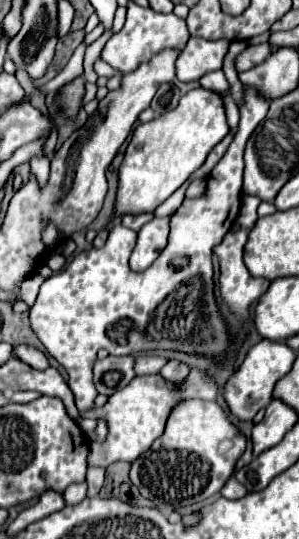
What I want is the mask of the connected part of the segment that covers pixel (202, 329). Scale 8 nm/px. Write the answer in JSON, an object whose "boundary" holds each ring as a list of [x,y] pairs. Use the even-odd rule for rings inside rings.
{"boundary":[[[245,87],[245,103],[239,109],[241,121],[239,121],[239,131],[235,139],[231,141],[223,159],[207,175],[205,193],[197,199],[185,199],[173,213],[169,245],[163,249],[163,253],[151,267],[139,273],[129,269],[129,255],[135,247],[135,231],[123,227],[121,223],[115,223],[109,229],[107,243],[101,249],[89,249],[89,251],[77,253],[65,269],[61,269],[59,273],[43,281],[37,301],[29,311],[29,323],[33,333],[39,337],[39,341],[47,349],[47,353],[55,357],[57,363],[67,371],[69,375],[67,383],[75,395],[79,413],[89,413],[93,409],[95,397],[99,395],[91,375],[91,367],[93,367],[93,361],[97,359],[99,349],[107,349],[111,355],[131,355],[131,353],[171,349],[171,351],[209,357],[219,367],[225,367],[235,357],[237,345],[233,343],[233,337],[215,301],[211,255],[213,255],[213,247],[233,227],[239,215],[241,185],[243,185],[243,151],[255,127],[261,123],[261,119],[265,119],[267,109],[269,109],[269,103],[263,97],[259,97],[255,91],[249,91]]]}

